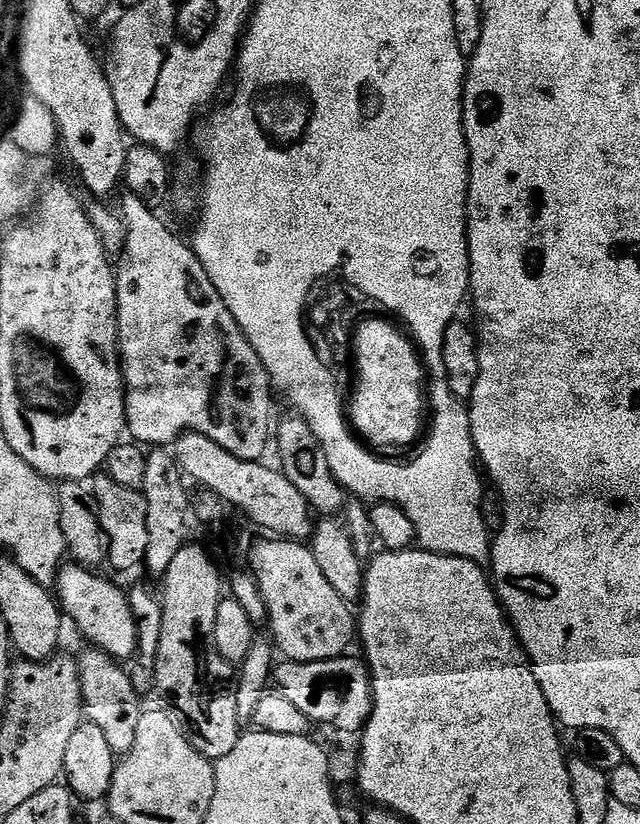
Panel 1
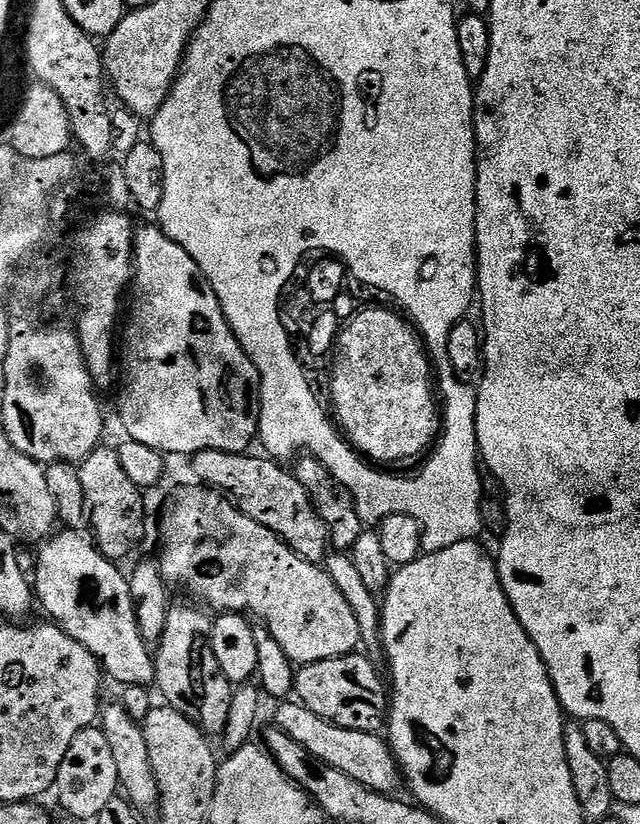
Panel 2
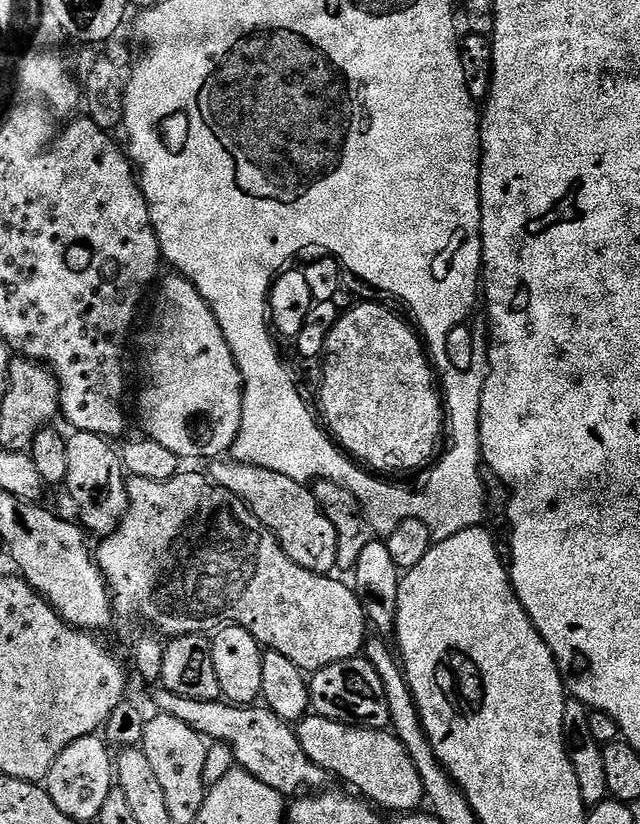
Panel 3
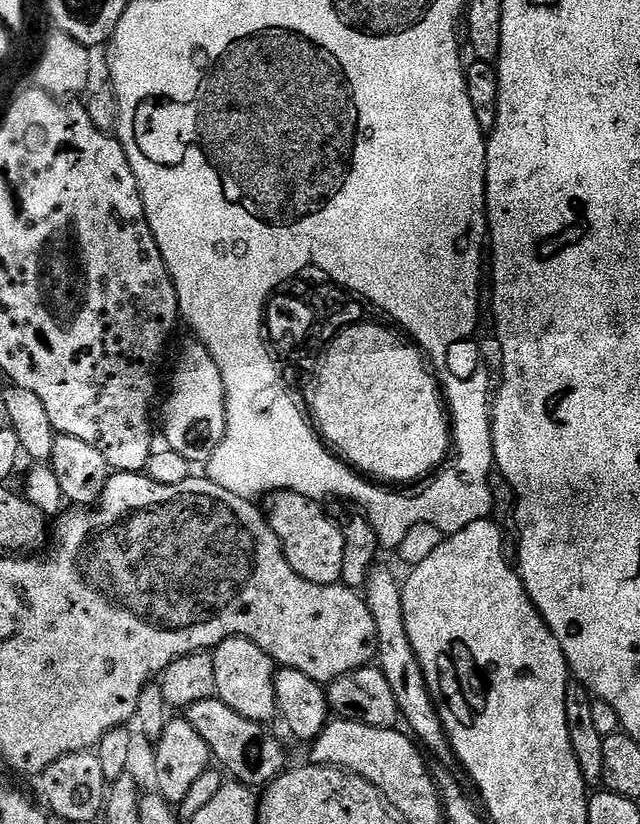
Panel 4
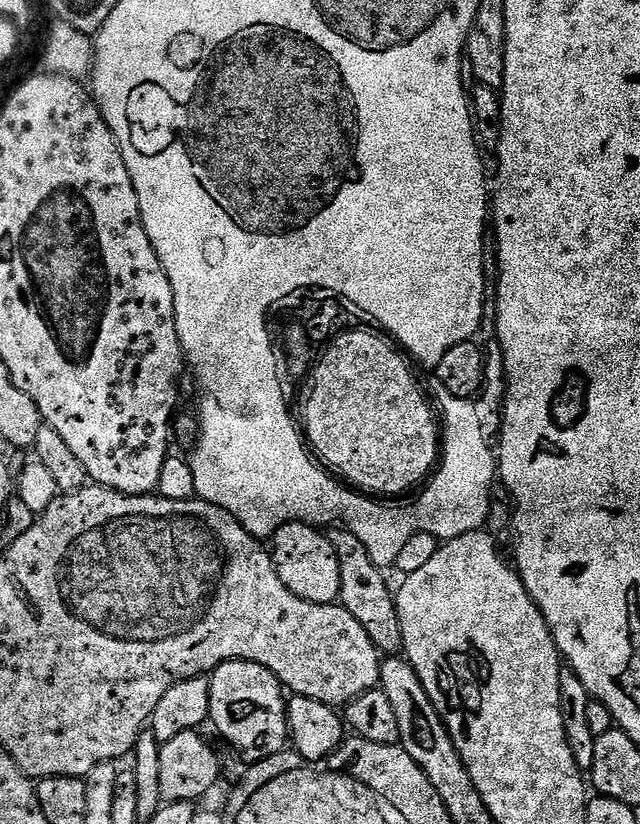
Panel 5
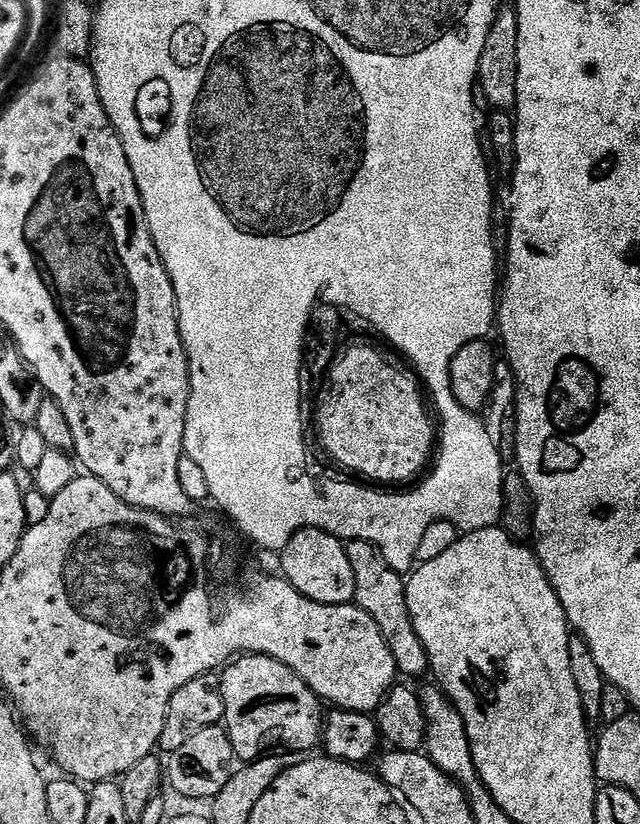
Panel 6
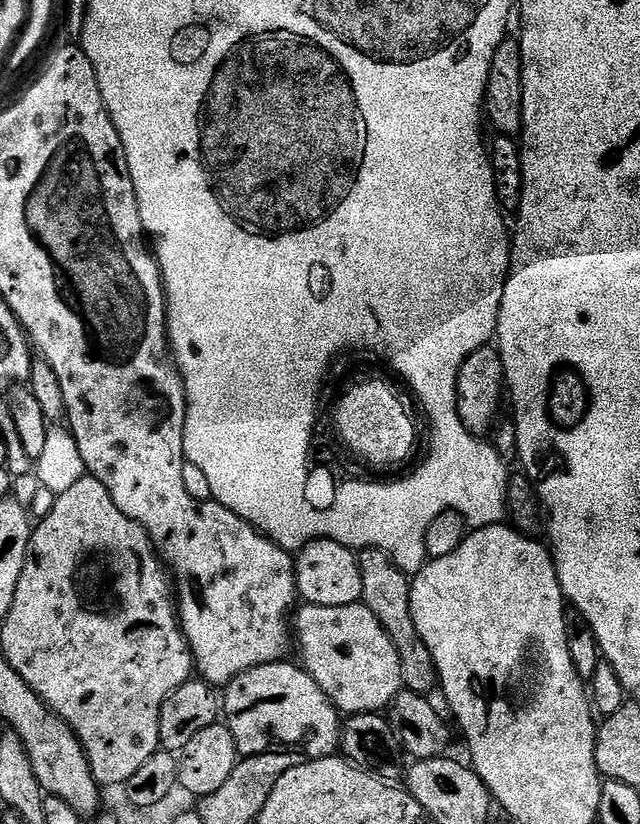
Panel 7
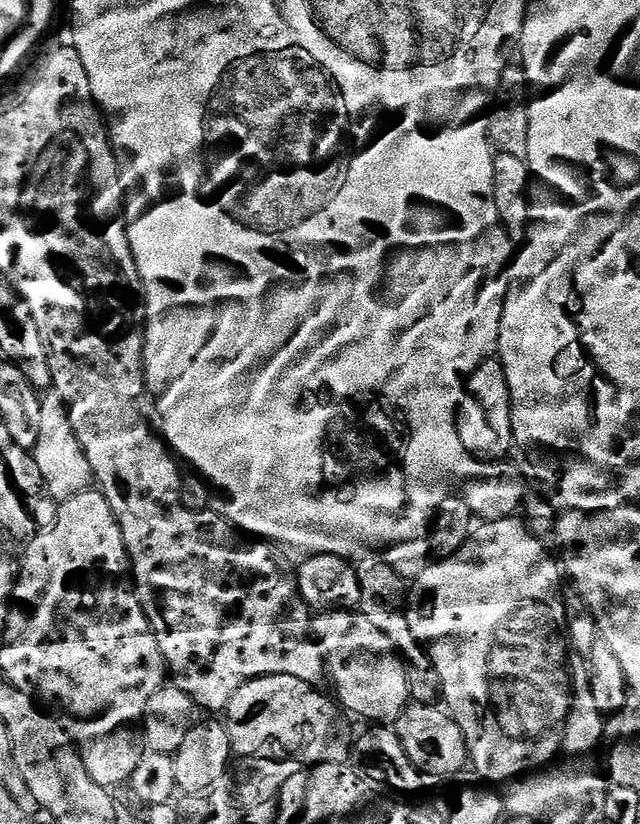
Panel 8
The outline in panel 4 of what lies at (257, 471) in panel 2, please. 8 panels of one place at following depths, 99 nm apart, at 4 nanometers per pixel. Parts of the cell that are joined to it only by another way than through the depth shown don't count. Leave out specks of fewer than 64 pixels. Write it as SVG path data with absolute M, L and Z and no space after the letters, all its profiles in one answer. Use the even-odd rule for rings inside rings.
M274 492L267 497L266 519L284 551L284 557L301 578L311 584L341 583L344 534L317 501L297 492Z

